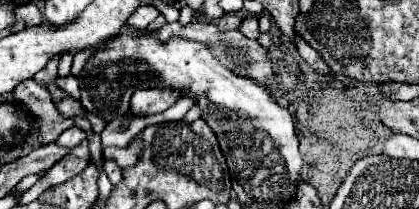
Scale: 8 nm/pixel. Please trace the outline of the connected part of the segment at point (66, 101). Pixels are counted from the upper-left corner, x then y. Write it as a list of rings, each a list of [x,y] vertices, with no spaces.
[[[68,94],[58,102],[56,108],[58,108],[58,112],[60,112],[62,118],[82,118],[82,116],[86,116],[86,112],[80,106],[80,102],[76,98],[68,96]]]

